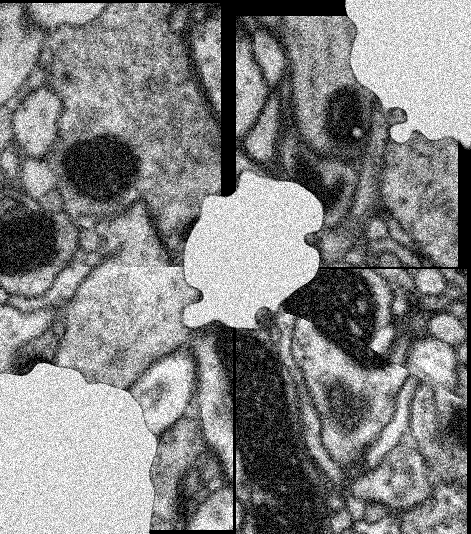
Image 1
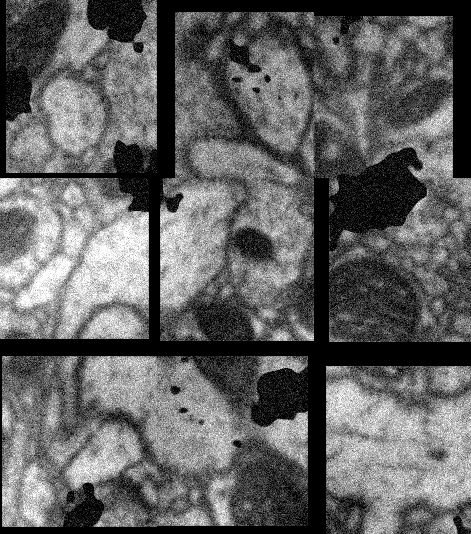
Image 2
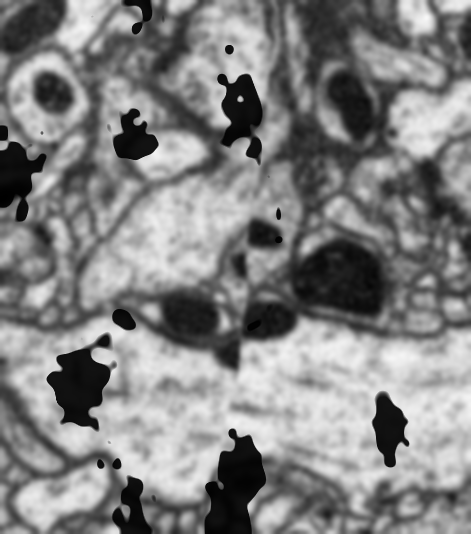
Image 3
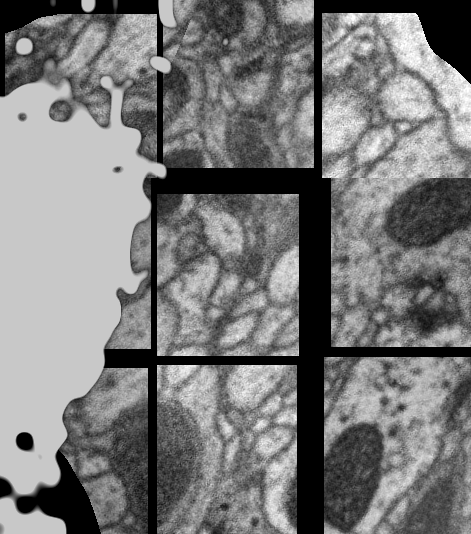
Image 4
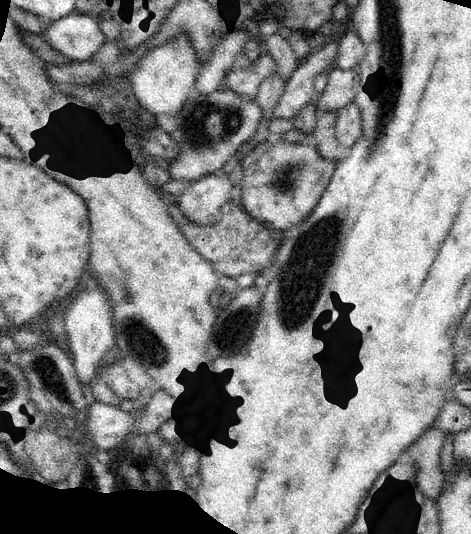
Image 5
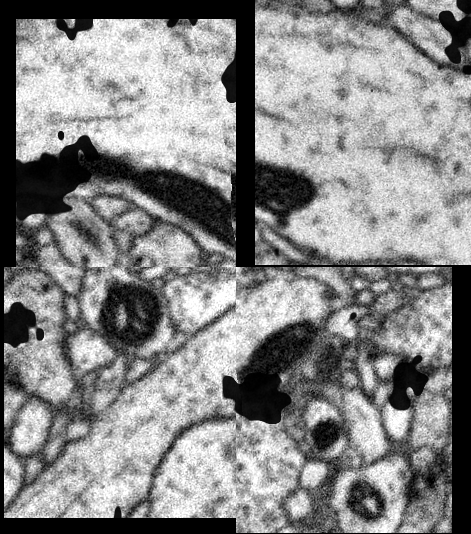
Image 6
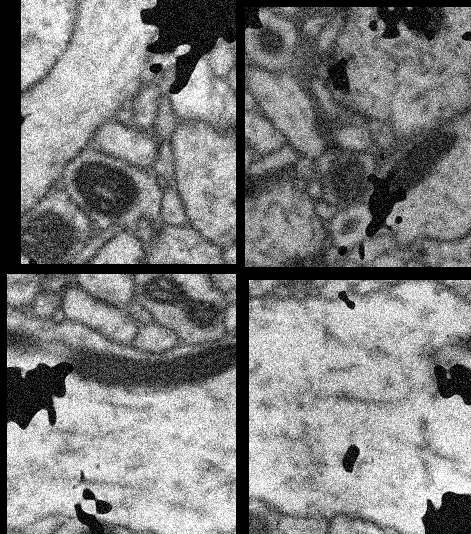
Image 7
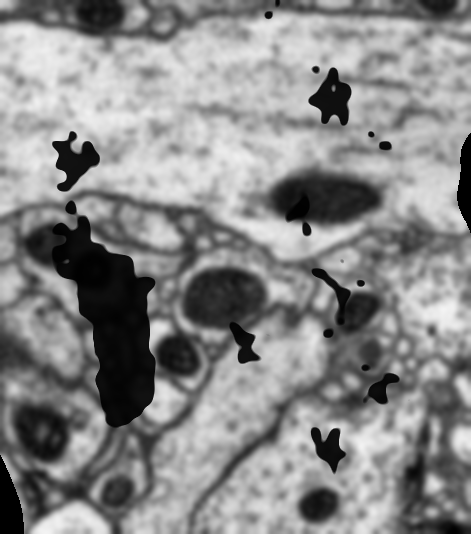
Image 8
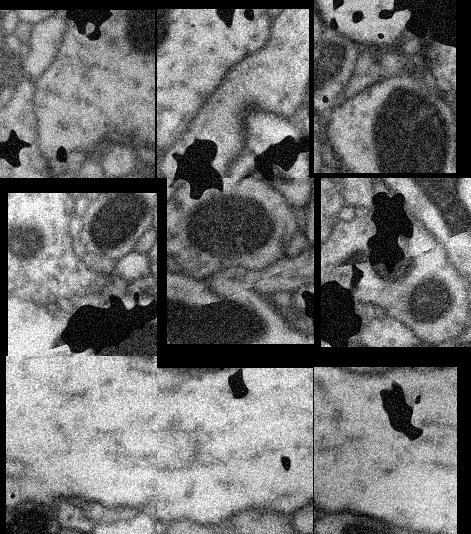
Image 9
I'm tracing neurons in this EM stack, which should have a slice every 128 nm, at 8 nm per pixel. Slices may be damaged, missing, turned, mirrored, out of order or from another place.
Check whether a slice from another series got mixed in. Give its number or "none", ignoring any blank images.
4

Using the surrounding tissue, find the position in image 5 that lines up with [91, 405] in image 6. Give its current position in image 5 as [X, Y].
[110, 106]

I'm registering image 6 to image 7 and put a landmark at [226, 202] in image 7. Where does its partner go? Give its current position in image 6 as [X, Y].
[27, 285]

